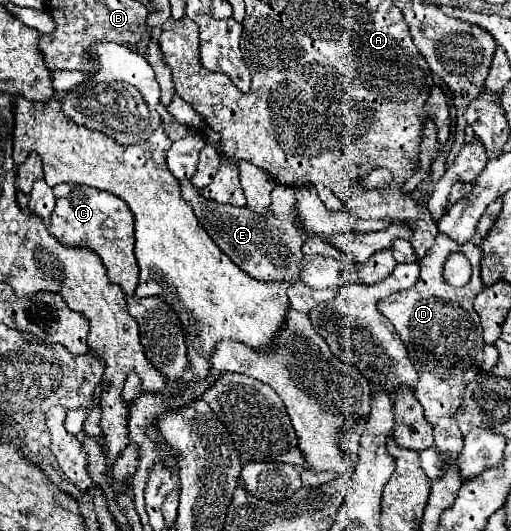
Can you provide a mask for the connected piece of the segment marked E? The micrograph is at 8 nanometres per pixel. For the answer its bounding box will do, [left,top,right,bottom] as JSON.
[181,181,315,281]

